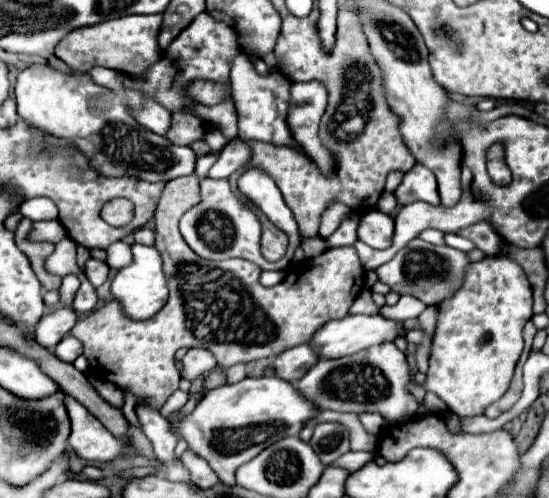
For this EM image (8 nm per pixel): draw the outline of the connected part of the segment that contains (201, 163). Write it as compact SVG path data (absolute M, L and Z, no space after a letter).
M209 152L209 154L203 154L203 156L197 156L197 166L195 166L195 172L199 178L205 178L207 170L213 166L213 162L217 162L219 158L219 152Z

